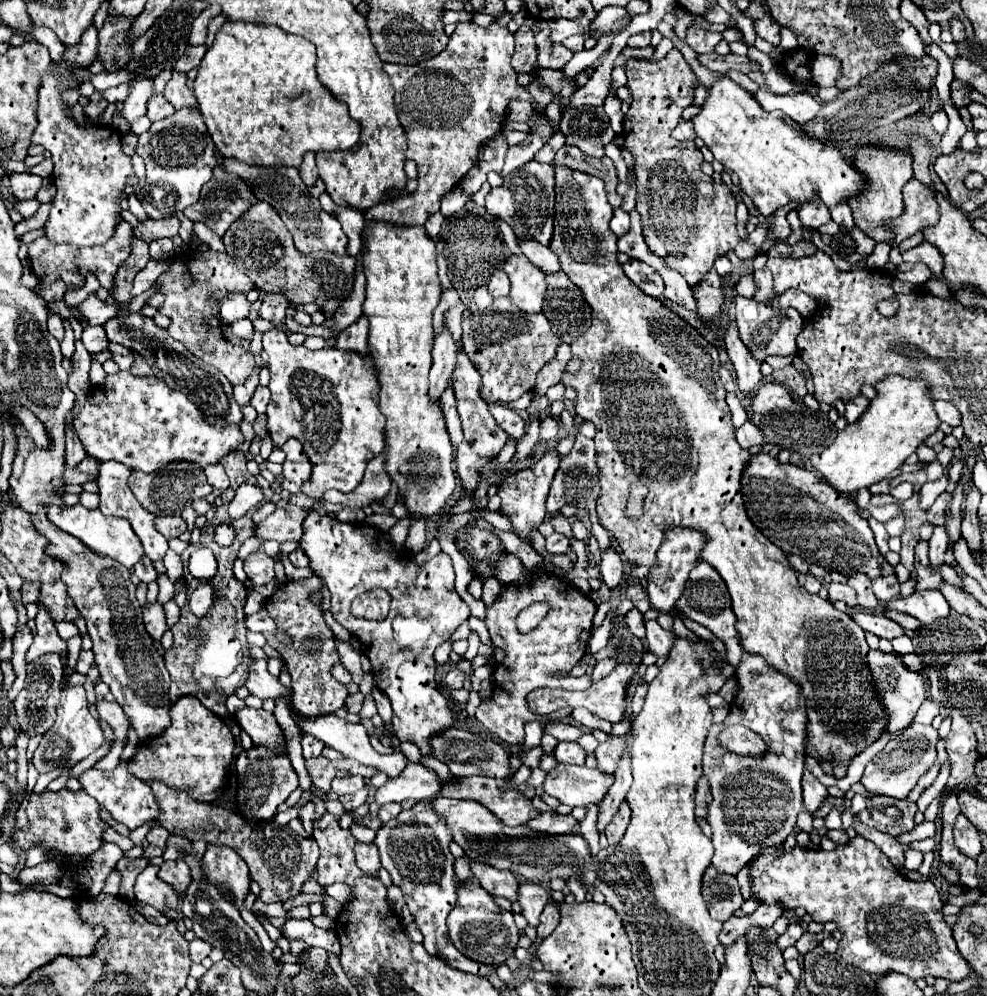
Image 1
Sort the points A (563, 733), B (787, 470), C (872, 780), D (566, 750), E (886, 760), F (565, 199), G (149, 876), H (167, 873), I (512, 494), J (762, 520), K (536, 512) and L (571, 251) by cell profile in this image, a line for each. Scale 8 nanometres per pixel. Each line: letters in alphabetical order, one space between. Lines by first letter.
A
B J
C E
D
F L
G
H
I K

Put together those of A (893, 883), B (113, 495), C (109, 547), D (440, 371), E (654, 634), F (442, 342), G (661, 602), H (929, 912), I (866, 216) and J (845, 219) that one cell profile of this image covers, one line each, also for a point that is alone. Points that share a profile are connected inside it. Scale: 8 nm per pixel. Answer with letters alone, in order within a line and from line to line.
A H
B
C
D F
E
G
I
J

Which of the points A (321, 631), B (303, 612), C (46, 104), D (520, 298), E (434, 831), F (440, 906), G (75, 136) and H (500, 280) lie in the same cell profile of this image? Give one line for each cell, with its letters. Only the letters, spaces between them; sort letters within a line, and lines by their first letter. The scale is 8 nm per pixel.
A B
C G
D
E F
H

